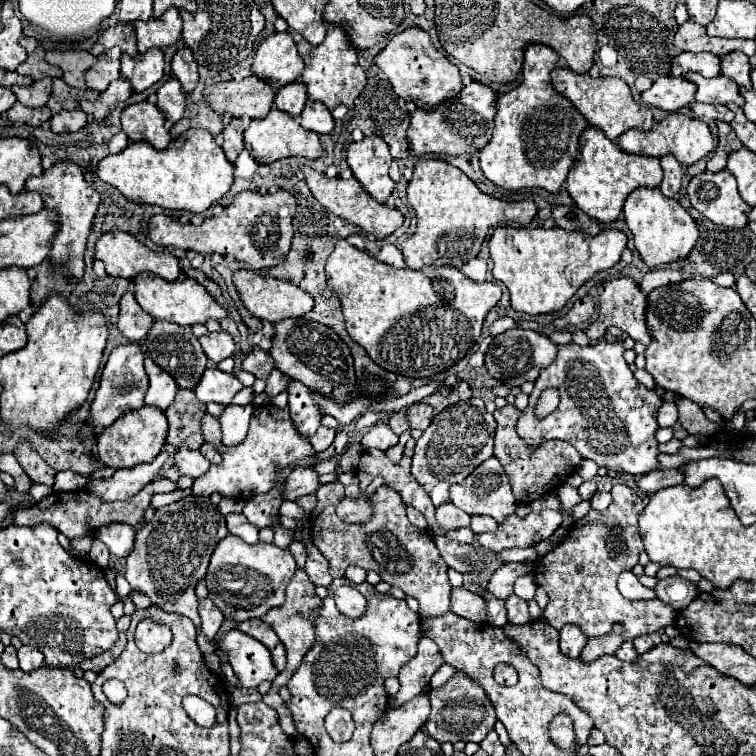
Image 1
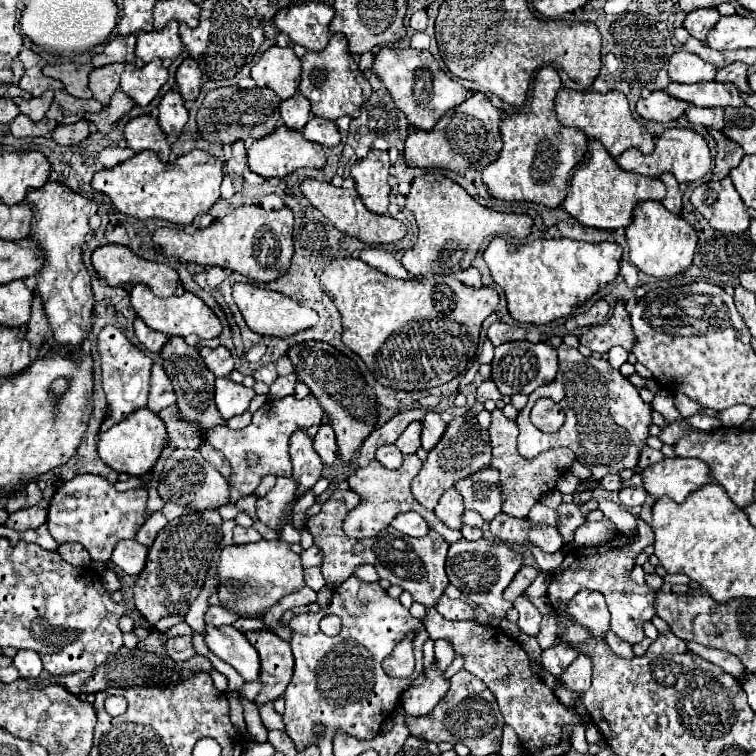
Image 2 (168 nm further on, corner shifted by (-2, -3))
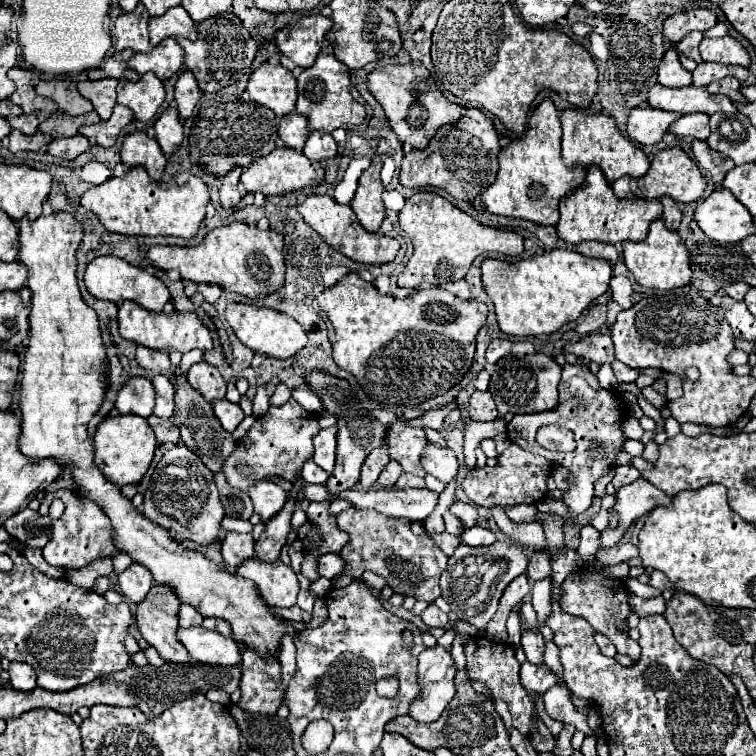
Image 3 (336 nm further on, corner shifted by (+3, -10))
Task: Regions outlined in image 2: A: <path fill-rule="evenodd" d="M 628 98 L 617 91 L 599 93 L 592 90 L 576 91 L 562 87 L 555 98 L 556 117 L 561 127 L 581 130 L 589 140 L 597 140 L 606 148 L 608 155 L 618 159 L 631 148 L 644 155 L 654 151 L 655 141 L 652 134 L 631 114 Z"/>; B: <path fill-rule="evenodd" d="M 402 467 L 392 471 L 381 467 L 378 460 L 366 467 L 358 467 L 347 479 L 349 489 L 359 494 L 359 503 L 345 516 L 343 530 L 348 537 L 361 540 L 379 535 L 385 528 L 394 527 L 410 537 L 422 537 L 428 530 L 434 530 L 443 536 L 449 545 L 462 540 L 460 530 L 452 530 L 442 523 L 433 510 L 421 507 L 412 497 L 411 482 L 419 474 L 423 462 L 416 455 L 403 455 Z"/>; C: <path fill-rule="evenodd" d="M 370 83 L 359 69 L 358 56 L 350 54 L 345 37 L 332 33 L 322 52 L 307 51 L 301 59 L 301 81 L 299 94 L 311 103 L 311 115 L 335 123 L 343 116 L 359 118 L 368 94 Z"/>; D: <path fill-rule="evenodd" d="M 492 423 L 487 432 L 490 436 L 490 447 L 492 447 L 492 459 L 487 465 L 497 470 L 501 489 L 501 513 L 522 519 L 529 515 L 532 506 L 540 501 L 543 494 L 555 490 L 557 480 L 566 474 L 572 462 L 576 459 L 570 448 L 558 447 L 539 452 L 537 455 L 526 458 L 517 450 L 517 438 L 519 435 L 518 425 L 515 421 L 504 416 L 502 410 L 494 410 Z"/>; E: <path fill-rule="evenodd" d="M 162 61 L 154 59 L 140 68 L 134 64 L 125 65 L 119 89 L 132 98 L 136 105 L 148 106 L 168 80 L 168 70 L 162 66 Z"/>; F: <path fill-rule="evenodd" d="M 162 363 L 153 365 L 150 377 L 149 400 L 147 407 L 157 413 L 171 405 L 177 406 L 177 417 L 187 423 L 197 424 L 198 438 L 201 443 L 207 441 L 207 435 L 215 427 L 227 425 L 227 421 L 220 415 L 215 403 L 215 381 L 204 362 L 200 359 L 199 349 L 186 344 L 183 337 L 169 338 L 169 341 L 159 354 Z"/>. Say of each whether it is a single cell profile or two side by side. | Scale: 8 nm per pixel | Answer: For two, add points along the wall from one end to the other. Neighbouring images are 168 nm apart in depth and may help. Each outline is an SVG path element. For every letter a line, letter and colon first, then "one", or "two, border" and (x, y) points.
A: one
B: two, border (391, 526), (391, 522), (401, 512), (415, 511), (423, 519), (428, 529)
C: one
D: one
E: one
F: two, border (162, 362), (163, 369), (167, 373), (176, 396), (175, 404)

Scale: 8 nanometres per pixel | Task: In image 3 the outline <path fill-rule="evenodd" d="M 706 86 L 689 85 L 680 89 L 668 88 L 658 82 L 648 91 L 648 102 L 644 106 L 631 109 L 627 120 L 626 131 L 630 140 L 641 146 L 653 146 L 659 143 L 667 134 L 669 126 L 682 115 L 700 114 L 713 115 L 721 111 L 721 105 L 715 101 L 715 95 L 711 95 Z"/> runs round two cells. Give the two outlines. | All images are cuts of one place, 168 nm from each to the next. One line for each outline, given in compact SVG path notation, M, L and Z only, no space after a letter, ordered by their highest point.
M658 82L648 91L648 105L663 109L663 111L676 112L688 115L699 112L700 114L713 115L721 111L721 105L715 101L706 86L689 85L680 89L668 88Z
M646 103L644 106L631 109L626 131L630 140L633 140L636 144L653 146L663 139L669 126L680 117L682 117L682 114L663 111L663 109L651 107Z

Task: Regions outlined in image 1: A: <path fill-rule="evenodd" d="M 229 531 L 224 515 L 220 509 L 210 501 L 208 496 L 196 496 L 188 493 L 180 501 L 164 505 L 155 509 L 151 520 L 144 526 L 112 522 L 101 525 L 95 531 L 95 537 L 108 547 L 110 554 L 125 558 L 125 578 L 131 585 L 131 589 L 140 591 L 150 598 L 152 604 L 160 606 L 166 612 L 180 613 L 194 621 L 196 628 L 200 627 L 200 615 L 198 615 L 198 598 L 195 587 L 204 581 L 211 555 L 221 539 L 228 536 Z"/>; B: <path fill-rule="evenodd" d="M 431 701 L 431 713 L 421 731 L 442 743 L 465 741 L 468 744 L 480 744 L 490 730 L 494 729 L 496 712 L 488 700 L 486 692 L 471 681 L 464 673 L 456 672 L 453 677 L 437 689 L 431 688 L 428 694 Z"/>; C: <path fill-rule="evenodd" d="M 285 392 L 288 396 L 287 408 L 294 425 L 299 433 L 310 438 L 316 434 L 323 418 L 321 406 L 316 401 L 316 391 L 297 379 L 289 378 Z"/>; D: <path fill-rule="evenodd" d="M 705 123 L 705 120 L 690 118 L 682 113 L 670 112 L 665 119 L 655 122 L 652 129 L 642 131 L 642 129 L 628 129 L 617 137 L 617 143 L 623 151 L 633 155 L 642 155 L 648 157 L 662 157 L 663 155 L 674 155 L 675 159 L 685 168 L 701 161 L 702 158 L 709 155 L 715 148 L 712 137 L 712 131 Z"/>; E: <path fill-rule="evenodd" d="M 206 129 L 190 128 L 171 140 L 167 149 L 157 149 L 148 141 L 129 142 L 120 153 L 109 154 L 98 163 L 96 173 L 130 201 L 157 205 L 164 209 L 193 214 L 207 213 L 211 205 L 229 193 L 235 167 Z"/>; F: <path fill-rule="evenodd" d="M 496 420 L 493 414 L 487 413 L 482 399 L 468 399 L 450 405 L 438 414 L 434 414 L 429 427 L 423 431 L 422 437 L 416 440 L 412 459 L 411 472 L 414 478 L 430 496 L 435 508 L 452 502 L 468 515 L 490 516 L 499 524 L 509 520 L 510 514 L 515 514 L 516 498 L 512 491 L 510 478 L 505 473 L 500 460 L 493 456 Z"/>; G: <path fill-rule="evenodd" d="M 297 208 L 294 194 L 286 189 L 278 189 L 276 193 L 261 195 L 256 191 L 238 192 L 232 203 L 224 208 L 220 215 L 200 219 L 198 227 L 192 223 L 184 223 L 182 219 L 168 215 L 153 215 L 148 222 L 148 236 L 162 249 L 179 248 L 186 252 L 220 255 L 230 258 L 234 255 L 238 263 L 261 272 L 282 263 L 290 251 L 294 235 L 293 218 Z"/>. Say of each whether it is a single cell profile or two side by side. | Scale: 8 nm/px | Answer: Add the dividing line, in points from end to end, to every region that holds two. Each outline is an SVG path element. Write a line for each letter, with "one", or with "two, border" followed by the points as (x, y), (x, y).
A: two, border (137, 527), (133, 546), (125, 558)
B: one
C: one
D: one
E: one
F: two, border (492, 456), (490, 455), (486, 458), (449, 490), (449, 499), (451, 501)
G: one

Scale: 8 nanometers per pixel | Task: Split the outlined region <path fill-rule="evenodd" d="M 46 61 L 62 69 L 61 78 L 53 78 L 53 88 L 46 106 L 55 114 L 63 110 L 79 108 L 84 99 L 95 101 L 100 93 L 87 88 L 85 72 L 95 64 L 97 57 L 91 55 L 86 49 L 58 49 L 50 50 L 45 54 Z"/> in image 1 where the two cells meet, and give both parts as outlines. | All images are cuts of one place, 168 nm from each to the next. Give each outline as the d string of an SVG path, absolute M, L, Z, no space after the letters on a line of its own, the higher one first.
M58 49L50 50L45 54L46 61L62 69L62 79L70 87L75 89L86 89L85 72L95 64L97 57L91 55L86 49Z
M53 78L53 88L50 99L46 102L46 106L50 108L50 112L55 114L63 110L71 110L79 108L79 103L84 99L92 99L95 101L100 93L89 88L75 89L70 87L62 78Z

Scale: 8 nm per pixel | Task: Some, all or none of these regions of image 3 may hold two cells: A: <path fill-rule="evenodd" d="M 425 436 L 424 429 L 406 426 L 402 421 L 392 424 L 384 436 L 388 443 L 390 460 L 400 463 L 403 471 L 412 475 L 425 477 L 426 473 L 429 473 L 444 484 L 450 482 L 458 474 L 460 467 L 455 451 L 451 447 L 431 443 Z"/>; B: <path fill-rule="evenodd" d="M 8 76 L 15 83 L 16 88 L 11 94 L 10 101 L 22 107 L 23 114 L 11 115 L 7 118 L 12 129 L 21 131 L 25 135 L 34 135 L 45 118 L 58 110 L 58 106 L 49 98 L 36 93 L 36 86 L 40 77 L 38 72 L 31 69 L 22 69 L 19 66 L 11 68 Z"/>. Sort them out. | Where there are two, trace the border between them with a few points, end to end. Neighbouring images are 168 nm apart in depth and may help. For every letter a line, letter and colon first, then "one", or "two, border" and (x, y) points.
A: two, border (428, 441), (421, 451), (420, 460), (421, 466), (426, 472)
B: two, border (23, 114), (36, 111), (46, 111), (49, 114)

